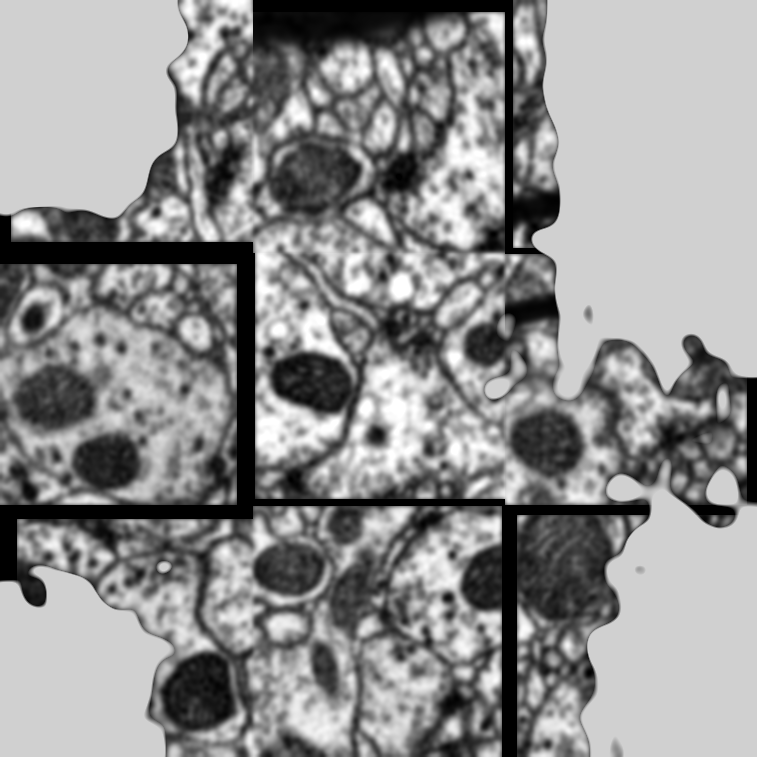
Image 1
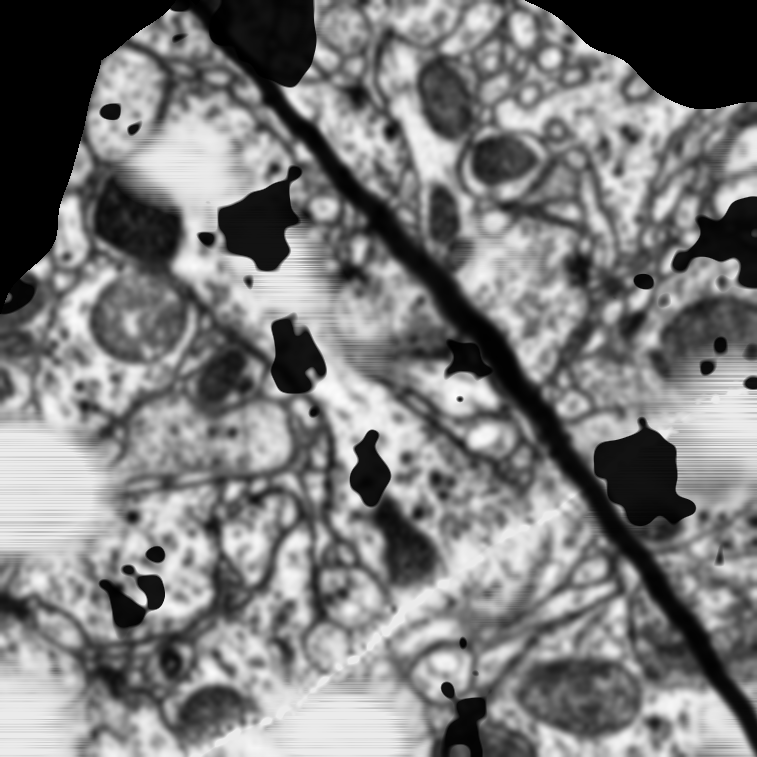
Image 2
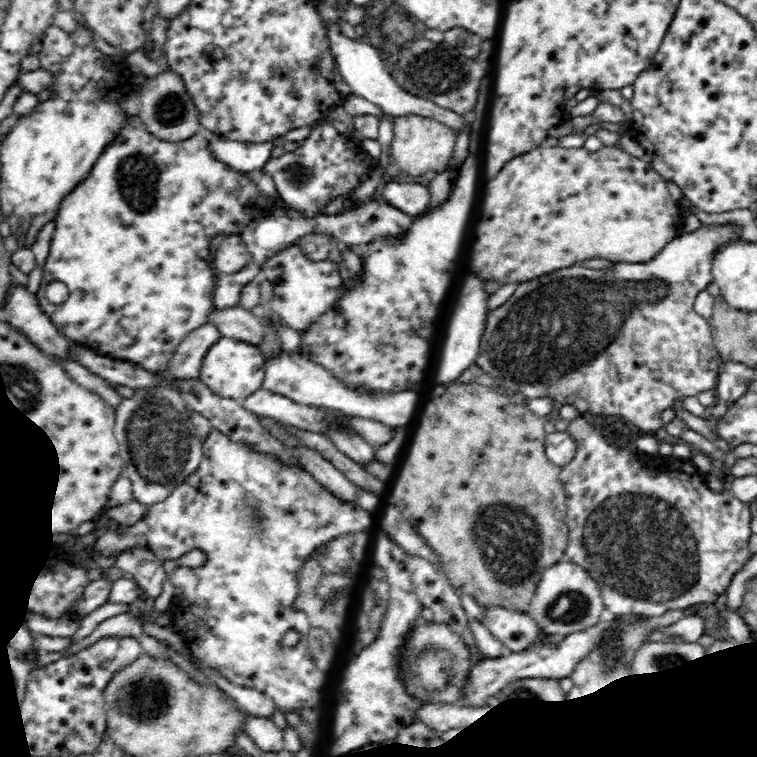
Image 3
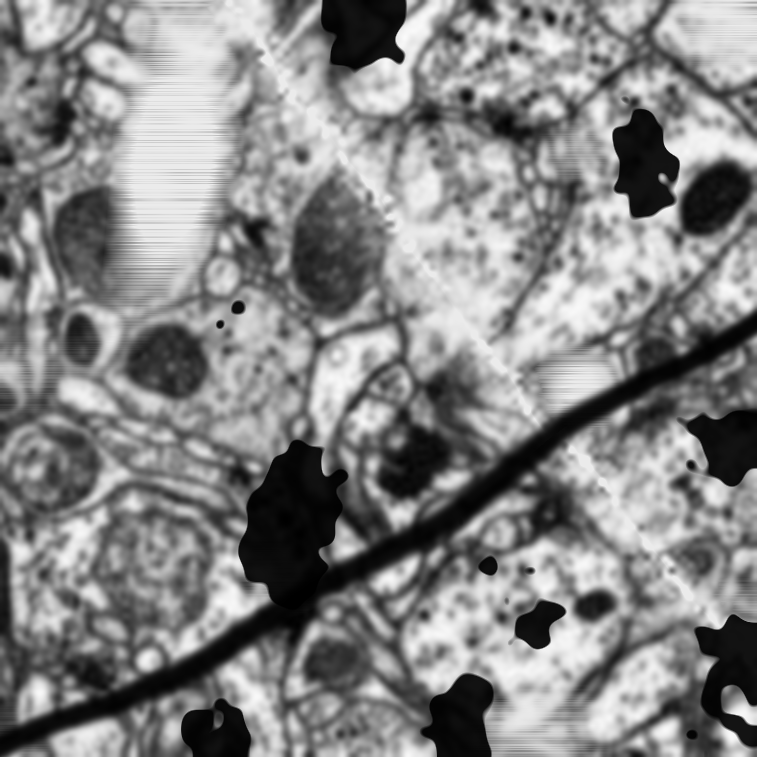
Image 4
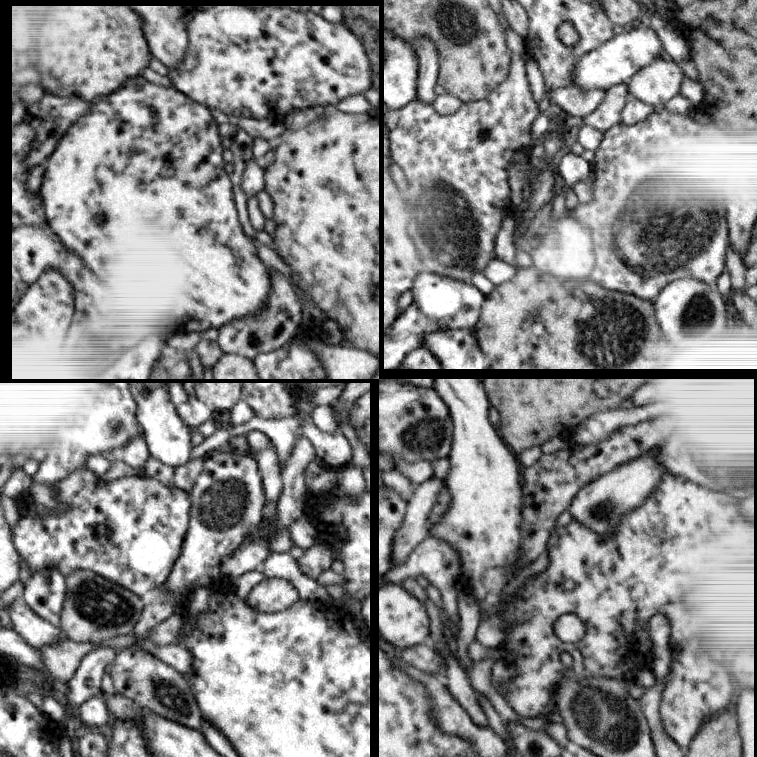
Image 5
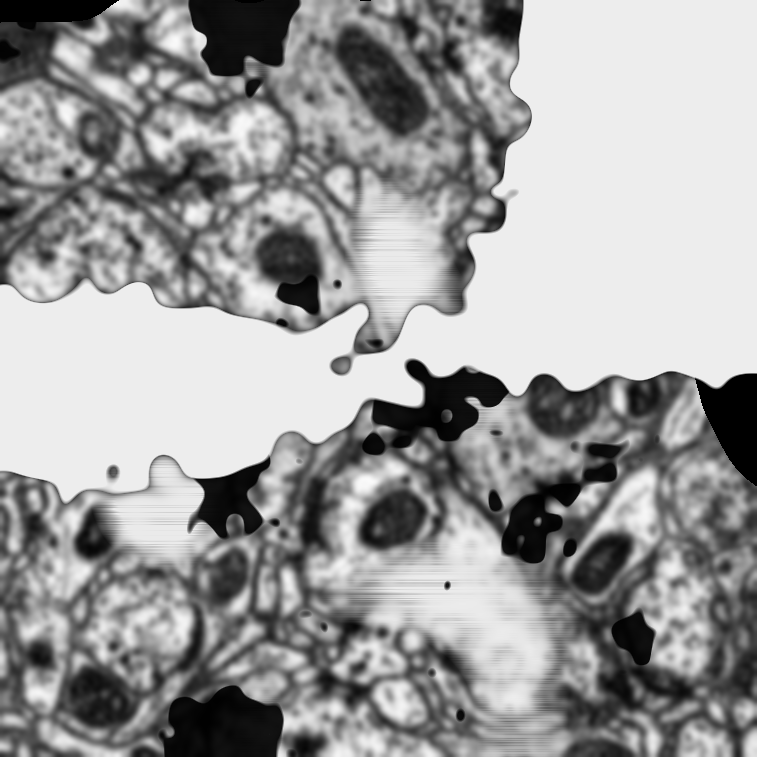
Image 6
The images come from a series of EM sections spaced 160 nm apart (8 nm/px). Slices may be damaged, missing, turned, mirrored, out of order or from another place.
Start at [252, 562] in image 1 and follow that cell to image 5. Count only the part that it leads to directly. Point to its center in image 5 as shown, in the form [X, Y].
[88, 46]

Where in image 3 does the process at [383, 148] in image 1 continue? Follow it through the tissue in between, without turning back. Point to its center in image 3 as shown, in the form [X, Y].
[185, 365]

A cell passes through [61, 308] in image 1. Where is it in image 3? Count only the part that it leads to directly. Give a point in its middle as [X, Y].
[567, 601]

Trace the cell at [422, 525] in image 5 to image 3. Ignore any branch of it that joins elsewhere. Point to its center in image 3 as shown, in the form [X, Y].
[236, 323]

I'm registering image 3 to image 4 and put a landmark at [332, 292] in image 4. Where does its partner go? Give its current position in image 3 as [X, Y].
[518, 345]

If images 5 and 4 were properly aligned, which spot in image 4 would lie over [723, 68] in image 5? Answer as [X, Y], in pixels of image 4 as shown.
[51, 94]

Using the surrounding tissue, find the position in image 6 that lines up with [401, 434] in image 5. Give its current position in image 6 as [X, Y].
[387, 514]

